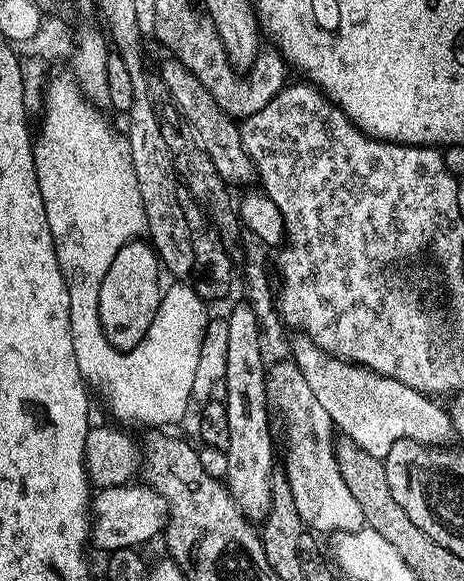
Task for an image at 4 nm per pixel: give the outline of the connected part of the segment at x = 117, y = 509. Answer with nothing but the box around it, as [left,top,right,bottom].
[90,483,167,551]

